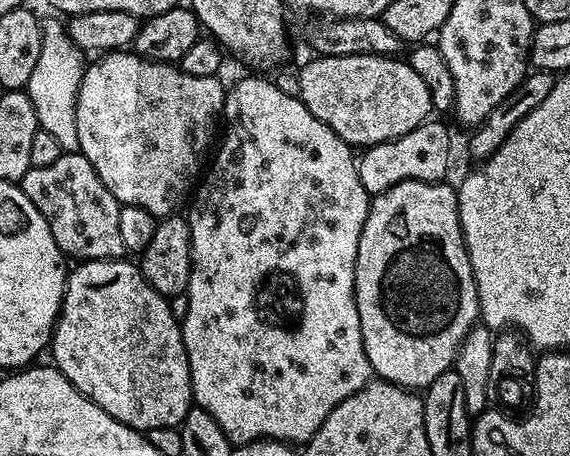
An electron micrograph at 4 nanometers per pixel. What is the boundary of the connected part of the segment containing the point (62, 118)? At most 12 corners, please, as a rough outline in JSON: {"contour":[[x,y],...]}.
{"contour":[[43,17],[25,92],[63,153],[79,146],[84,51]]}

